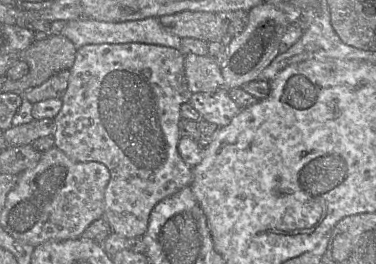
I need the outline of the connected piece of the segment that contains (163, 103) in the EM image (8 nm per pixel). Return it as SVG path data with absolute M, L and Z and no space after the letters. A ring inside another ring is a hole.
M144 43L125 44L89 44L77 49L75 62L70 69L70 78L67 90L62 97L62 108L54 118L56 131L54 133L55 146L64 152L75 162L100 162L110 171L110 180L104 193L104 214L112 233L116 233L127 239L133 237L143 237L146 233L149 218L154 206L164 198L177 193L179 190L191 184L193 179L193 168L190 167L180 156L178 143L181 138L179 132L179 121L181 120L181 106L189 102L191 93L185 76L185 56L178 49L160 45Z

